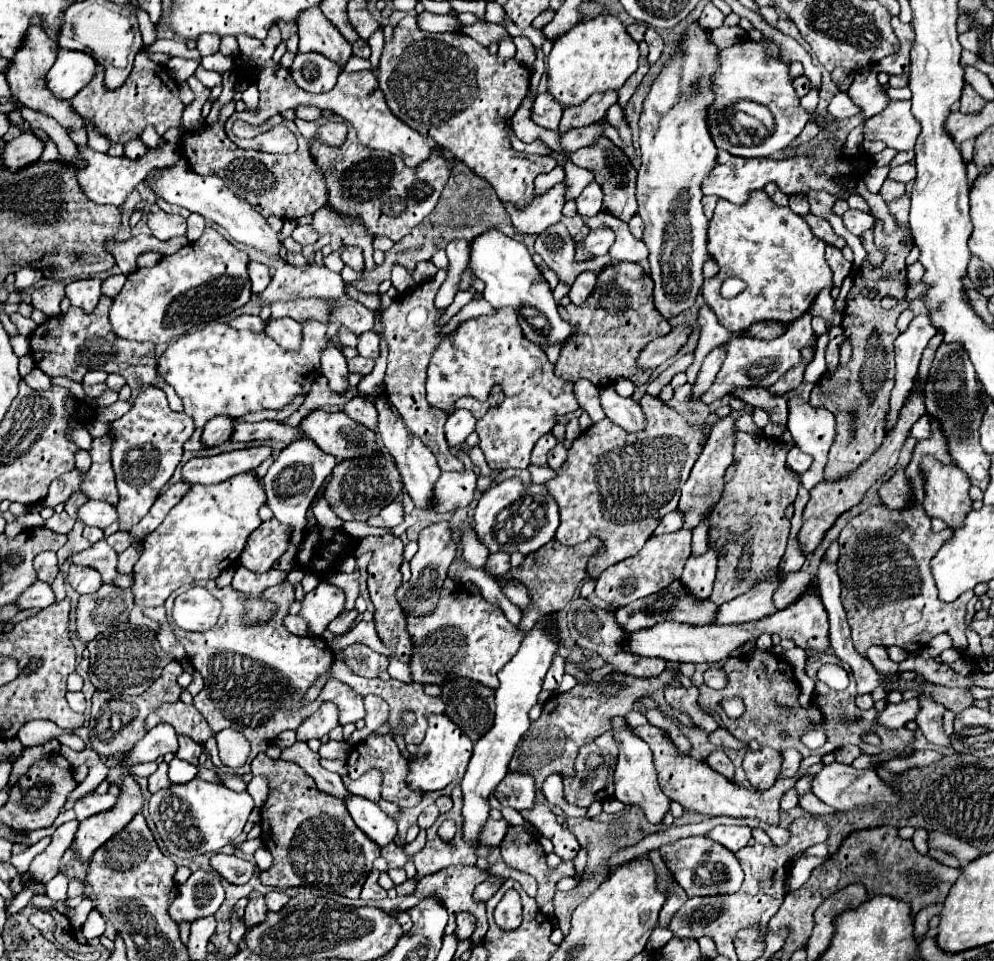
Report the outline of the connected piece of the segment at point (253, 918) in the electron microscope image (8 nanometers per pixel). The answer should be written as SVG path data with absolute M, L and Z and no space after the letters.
M250 892L250 904L246 906L244 912L244 922L246 928L254 928L258 924L262 924L266 920L266 904L264 904L264 896L260 892Z

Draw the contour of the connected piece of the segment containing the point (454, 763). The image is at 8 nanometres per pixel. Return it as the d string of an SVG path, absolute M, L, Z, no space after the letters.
M444 714L438 716L430 716L430 726L426 732L424 742L418 746L416 758L412 756L408 760L408 776L406 776L406 784L410 790L414 792L432 792L432 790L442 790L446 788L450 782L460 780L462 774L466 772L468 760L470 760L470 750L472 750L472 742L468 736L462 734L462 730L458 730L458 726L454 726L454 722L446 720Z

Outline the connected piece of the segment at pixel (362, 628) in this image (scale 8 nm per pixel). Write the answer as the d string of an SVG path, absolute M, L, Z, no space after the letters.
M360 622L358 626L354 626L348 634L344 636L336 636L330 644L332 650L342 650L344 646L350 644L366 644L368 648L372 648L374 652L382 654L382 656L392 656L392 652L382 644L382 640L376 634L376 628L372 622Z

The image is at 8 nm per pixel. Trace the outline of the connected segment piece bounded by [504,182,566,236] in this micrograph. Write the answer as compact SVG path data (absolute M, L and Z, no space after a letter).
M564 182L556 184L546 194L536 197L526 210L518 210L511 203L505 203L506 211L514 224L514 232L522 236L540 234L542 230L558 222L564 206L564 190L566 190Z

